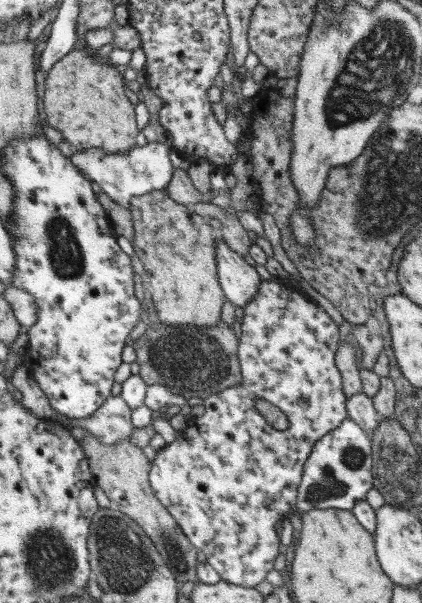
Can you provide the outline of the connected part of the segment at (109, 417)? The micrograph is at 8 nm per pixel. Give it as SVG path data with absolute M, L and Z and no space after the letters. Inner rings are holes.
M119 395L111 396L92 417L67 419L73 429L85 428L107 446L113 446L133 435L136 430L133 413L134 410Z

